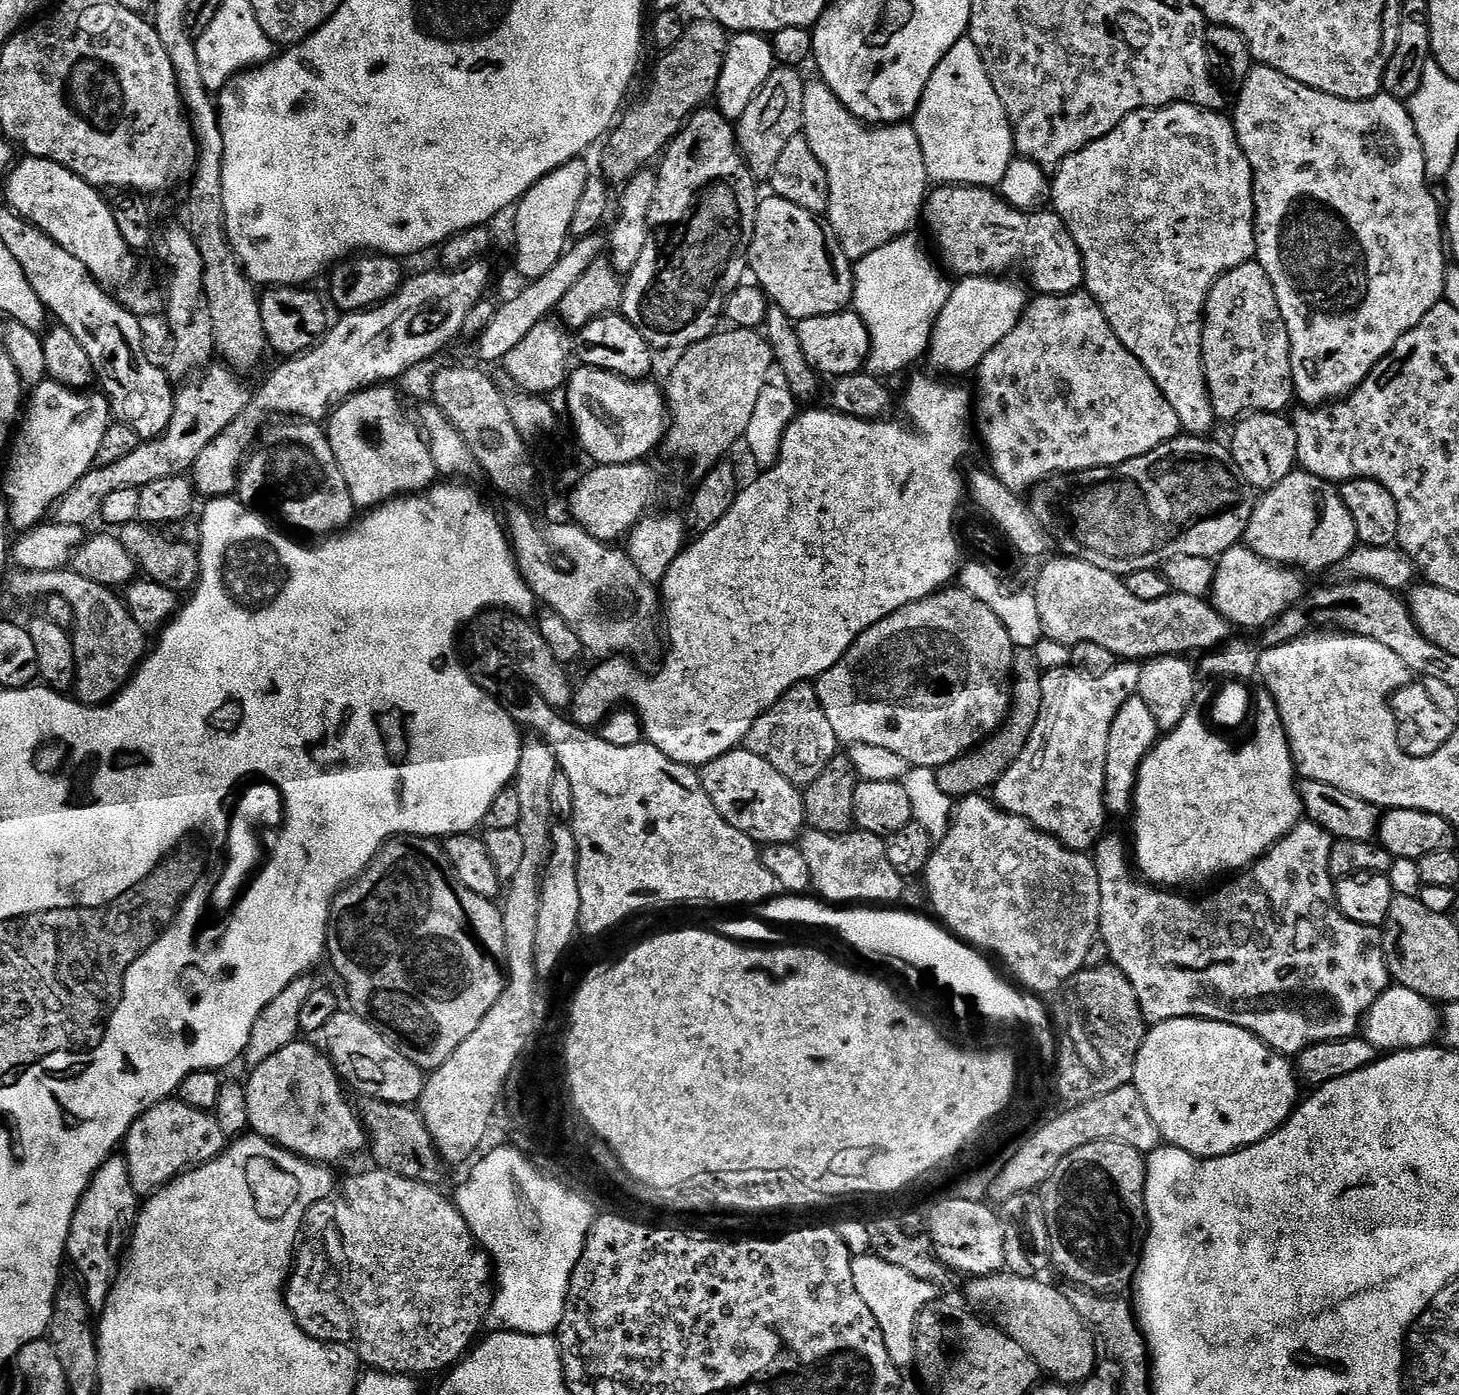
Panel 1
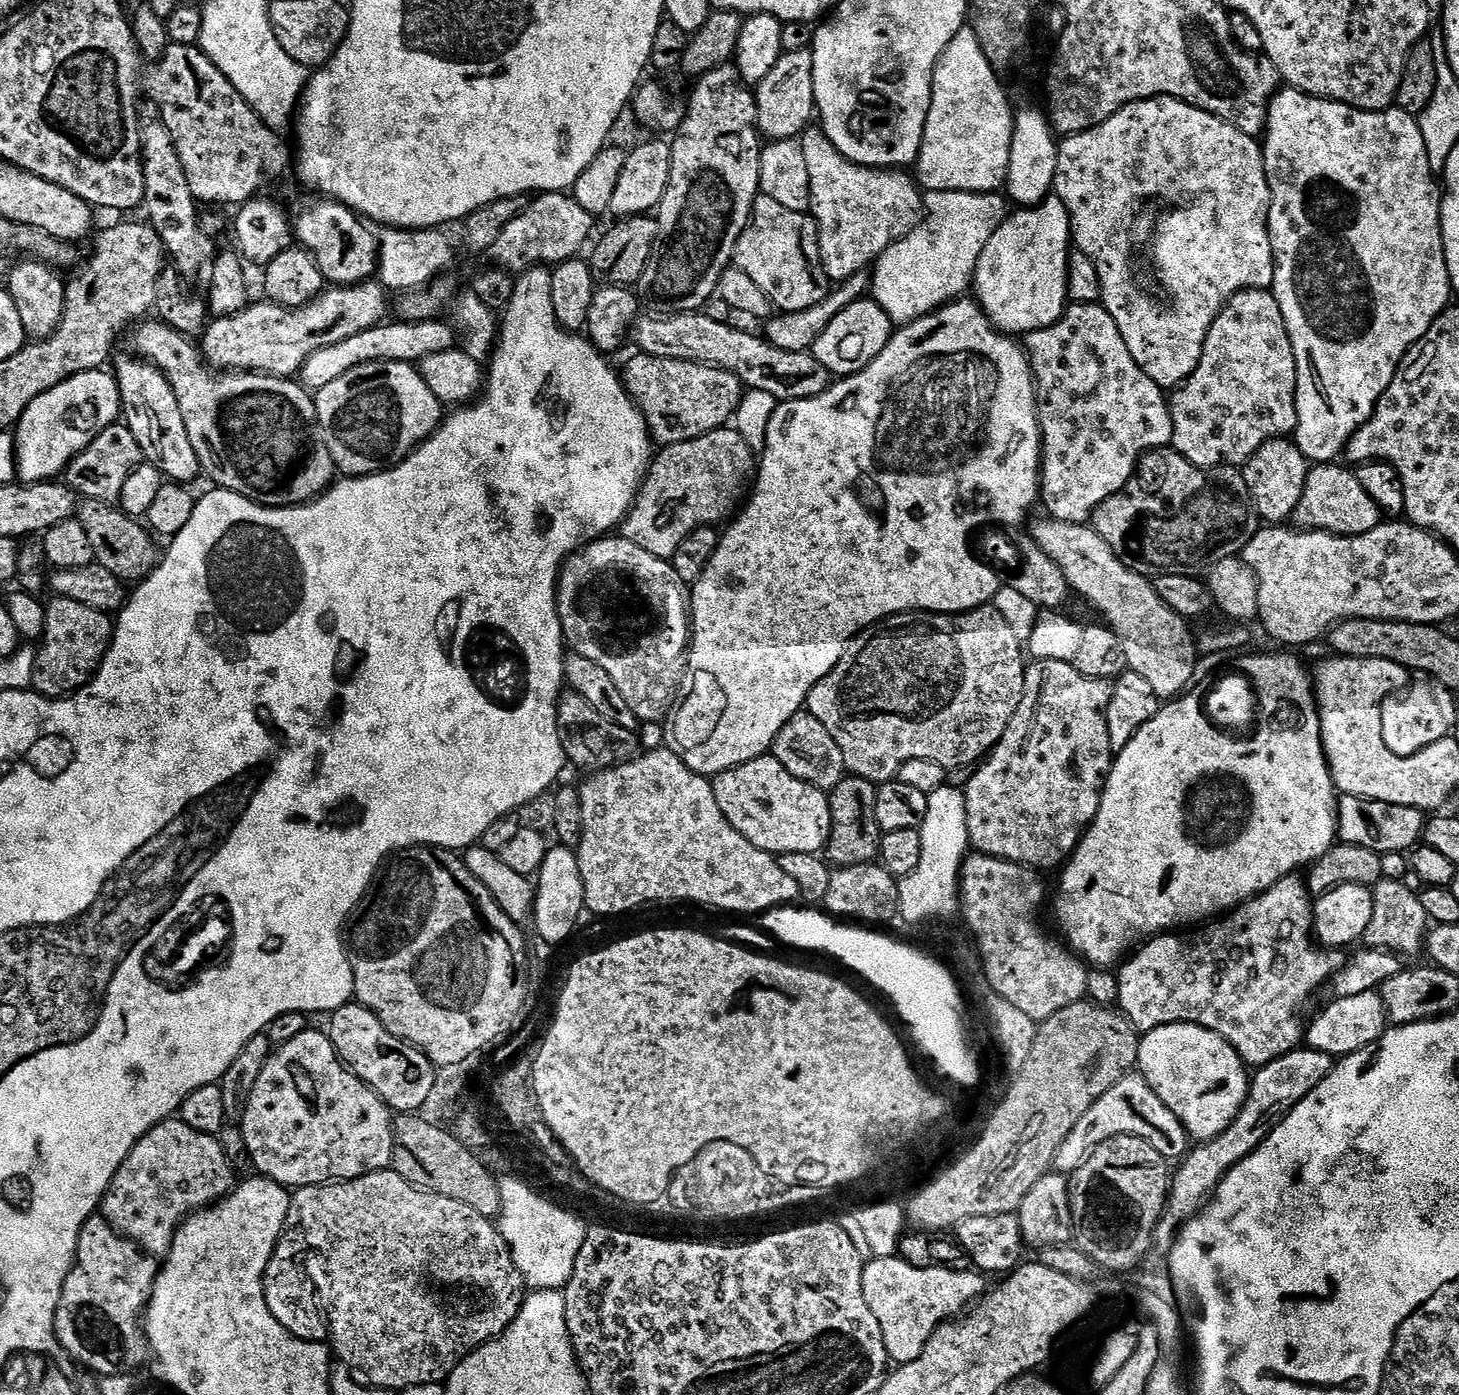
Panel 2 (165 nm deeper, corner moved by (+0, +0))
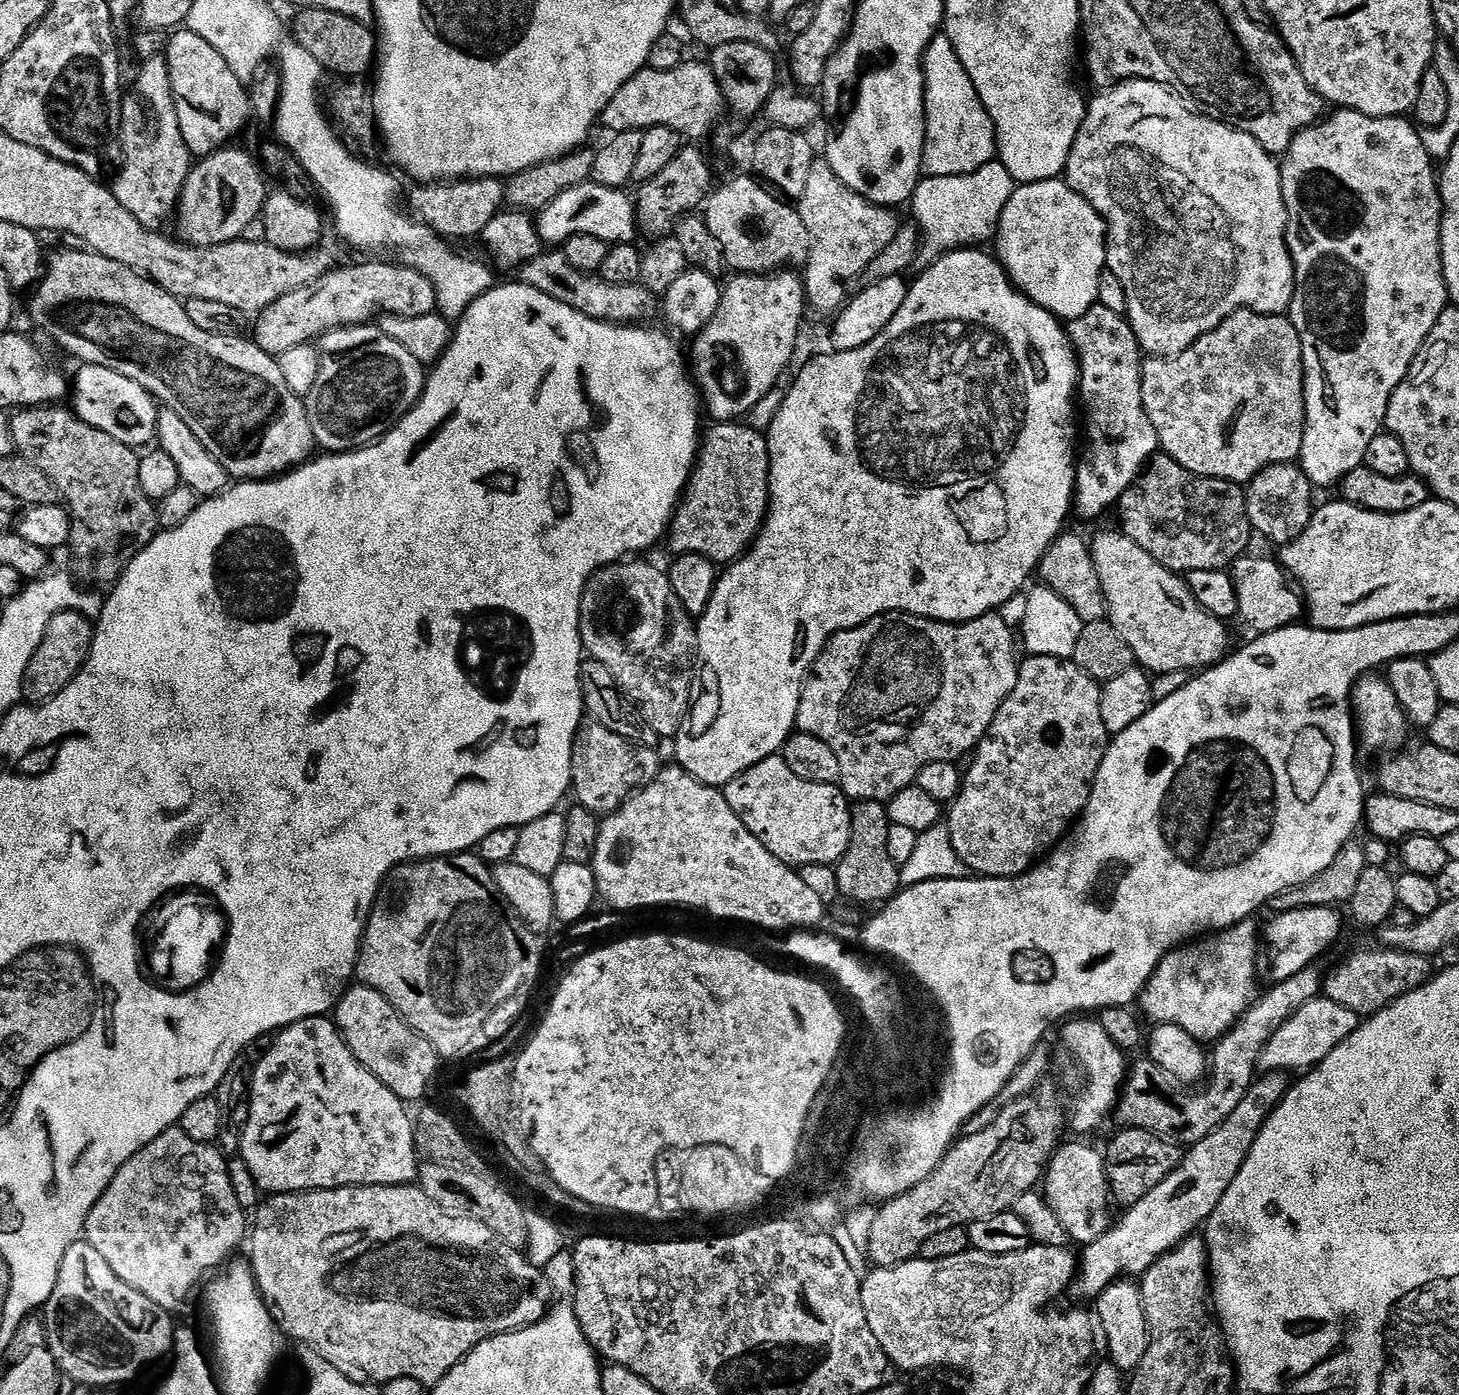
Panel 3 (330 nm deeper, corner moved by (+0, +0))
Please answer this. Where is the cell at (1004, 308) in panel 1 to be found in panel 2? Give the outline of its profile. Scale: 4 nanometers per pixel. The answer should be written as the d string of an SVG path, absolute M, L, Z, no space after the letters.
M1050 194L1040 204L1021 207L1006 217L1002 226L994 230L994 238L986 242L986 250L982 250L982 258L978 258L974 277L974 296L982 311L988 315L988 321L1005 334L1036 332L1058 322L1070 303L1068 258L1072 247L1070 214L1055 194Z

